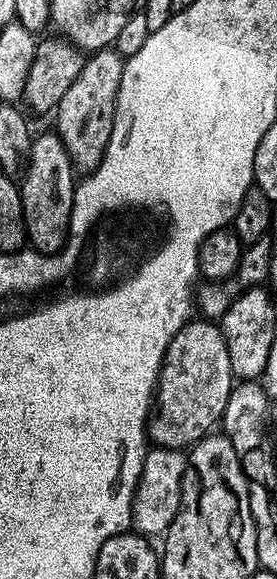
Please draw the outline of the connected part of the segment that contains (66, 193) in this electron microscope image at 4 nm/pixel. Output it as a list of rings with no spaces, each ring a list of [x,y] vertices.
[[[48,130],[35,137],[28,155],[28,163],[19,181],[24,215],[26,240],[35,251],[43,256],[55,256],[68,242],[68,227],[72,217],[72,199],[76,193],[77,181],[74,177],[74,165],[66,154],[66,146],[55,131]]]

